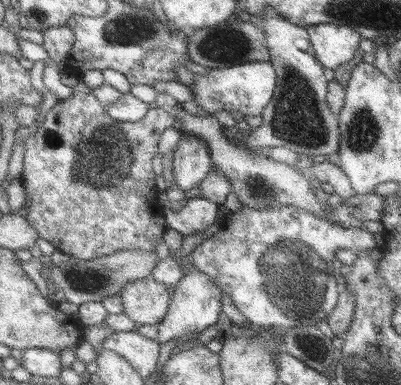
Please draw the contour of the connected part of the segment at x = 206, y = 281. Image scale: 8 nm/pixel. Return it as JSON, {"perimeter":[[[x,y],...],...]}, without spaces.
{"perimeter":[[[192,268],[189,272],[183,271],[184,275],[180,281],[171,287],[171,304],[168,306],[167,315],[161,322],[157,323],[158,334],[156,341],[160,344],[165,344],[169,340],[174,338],[181,338],[181,336],[187,336],[187,334],[200,334],[209,326],[217,323],[219,314],[221,314],[222,308],[222,290],[215,284],[204,272]]]}

